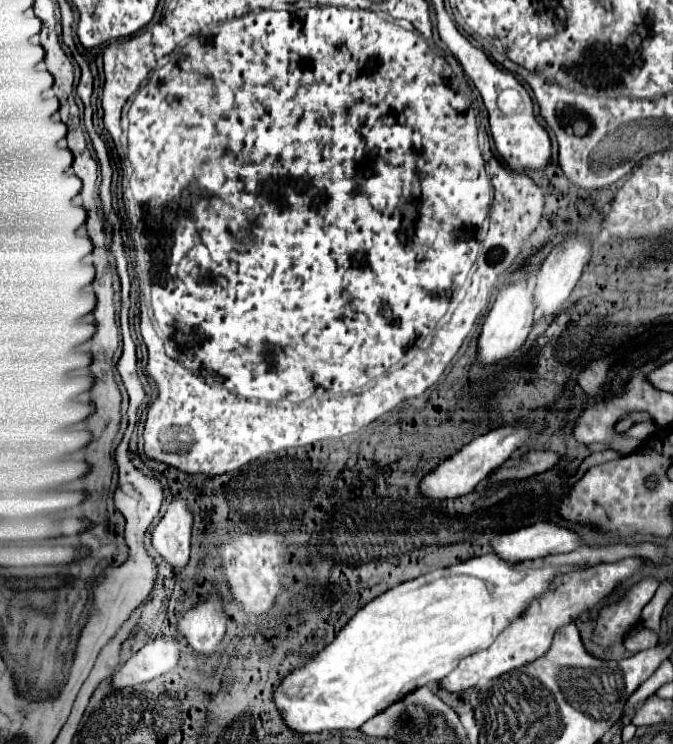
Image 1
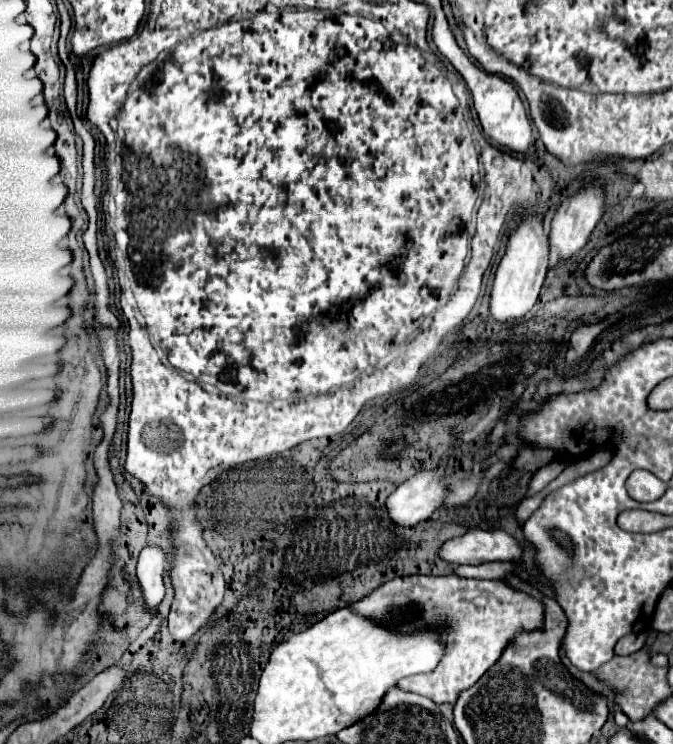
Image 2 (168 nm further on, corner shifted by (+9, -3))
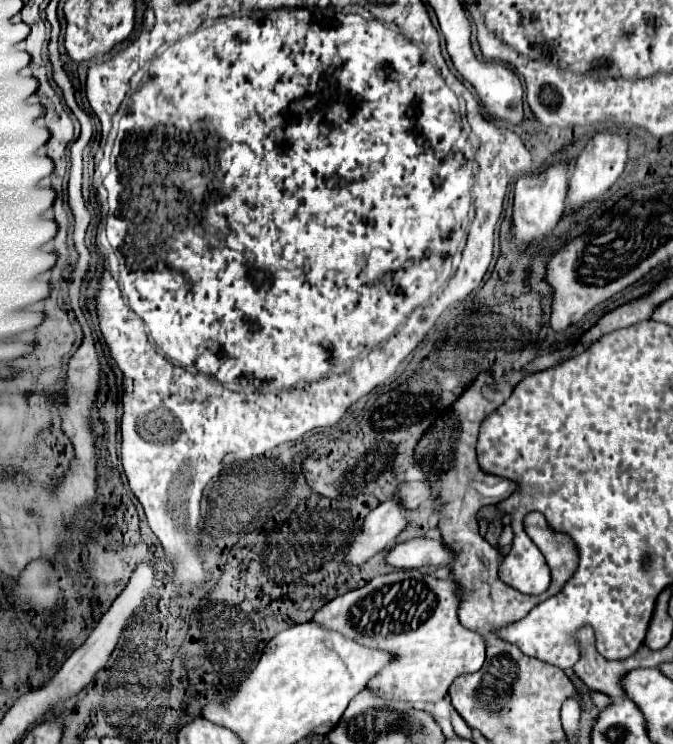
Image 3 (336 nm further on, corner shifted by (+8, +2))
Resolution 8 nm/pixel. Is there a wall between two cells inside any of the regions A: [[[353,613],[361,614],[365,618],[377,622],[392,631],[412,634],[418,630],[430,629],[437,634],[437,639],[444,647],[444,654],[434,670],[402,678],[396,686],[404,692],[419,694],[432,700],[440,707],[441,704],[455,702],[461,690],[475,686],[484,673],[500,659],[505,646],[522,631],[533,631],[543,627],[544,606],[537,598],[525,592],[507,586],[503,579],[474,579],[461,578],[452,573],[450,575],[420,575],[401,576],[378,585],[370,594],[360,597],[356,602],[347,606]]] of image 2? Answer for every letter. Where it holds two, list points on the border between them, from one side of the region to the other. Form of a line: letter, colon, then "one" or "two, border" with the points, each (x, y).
A: one

